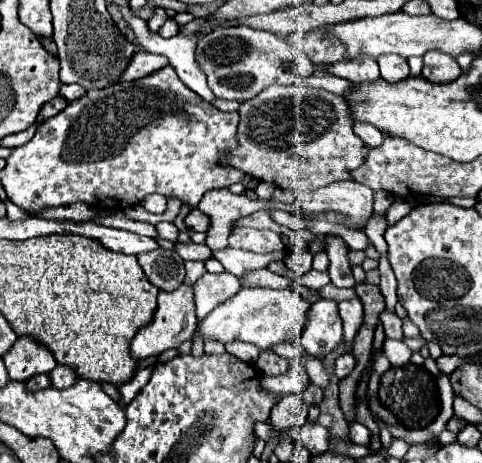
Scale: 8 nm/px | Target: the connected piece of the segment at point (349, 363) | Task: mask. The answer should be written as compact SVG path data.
M344 353L344 355L340 355L340 357L336 359L336 367L334 367L336 377L338 377L338 379L348 377L348 375L354 371L354 367L356 367L356 357L354 357L352 353Z

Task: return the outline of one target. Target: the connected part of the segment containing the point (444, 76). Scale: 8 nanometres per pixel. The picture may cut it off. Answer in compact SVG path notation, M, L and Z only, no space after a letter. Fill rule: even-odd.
M430 51L424 55L422 77L428 79L430 83L452 83L460 75L462 75L462 69L458 67L456 59L450 59L440 51Z

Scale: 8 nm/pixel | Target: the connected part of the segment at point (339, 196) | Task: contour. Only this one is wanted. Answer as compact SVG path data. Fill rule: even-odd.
M338 181L338 183L330 183L328 187L320 187L316 191L304 191L296 203L308 211L308 213L314 213L314 215L322 215L322 213L340 213L344 217L348 217L348 225L350 229L364 229L366 221L370 219L372 215L372 195L374 191L366 185L360 185L356 181Z

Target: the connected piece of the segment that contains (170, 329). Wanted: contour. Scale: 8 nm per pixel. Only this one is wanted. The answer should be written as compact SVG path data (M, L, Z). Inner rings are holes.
M180 283L174 291L160 291L158 295L158 309L154 313L154 321L138 331L132 341L132 355L136 359L146 359L152 355L160 355L166 349L178 347L184 341L192 339L196 329L196 315L194 315L194 287Z

